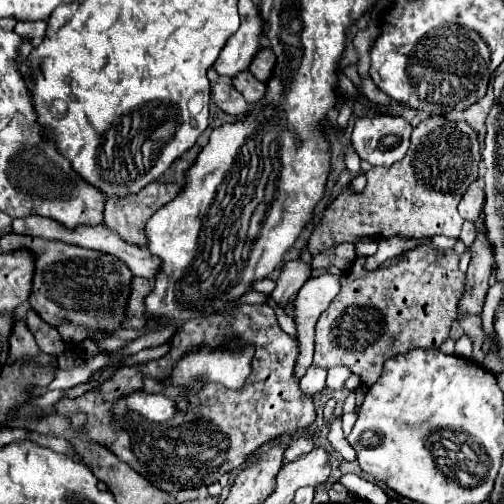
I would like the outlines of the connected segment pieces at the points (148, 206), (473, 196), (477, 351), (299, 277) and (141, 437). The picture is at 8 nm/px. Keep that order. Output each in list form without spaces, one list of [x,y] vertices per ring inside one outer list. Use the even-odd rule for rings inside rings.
[[[149,183],[137,195],[109,197],[105,201],[105,227],[115,231],[123,241],[131,245],[147,245],[145,223],[149,217],[173,201],[181,187],[177,183]]]
[[[475,181],[469,187],[469,191],[465,193],[465,199],[461,199],[461,203],[459,203],[459,215],[465,221],[477,223],[481,217],[481,209],[483,209],[483,189]]]
[[[477,315],[463,317],[463,319],[459,319],[459,325],[463,327],[465,335],[473,341],[473,353],[471,353],[471,359],[473,359],[473,361],[481,361],[481,359],[483,359],[481,343],[483,343],[483,339],[485,339],[483,329],[481,329],[481,317],[477,317]]]
[[[291,259],[283,265],[281,269],[281,275],[277,279],[277,287],[275,291],[271,293],[273,299],[285,307],[293,295],[297,295],[297,291],[303,287],[303,283],[309,279],[311,275],[311,269],[307,263],[303,263],[301,259]]]
[[[267,303],[239,305],[201,321],[187,321],[173,337],[171,351],[165,357],[143,365],[121,367],[105,385],[95,387],[77,399],[61,399],[55,407],[59,415],[71,415],[75,411],[87,413],[87,439],[109,447],[121,461],[125,461],[157,489],[167,493],[199,489],[217,483],[221,475],[229,473],[233,469],[229,461],[245,461],[255,449],[273,437],[281,433],[303,431],[307,423],[313,423],[313,399],[305,393],[299,393],[299,383],[295,379],[297,357],[297,339],[281,331],[275,319],[275,311]],[[237,343],[255,347],[251,375],[241,389],[231,391],[221,385],[205,385],[201,393],[193,393],[195,397],[185,399],[189,409],[185,413],[179,411],[173,421],[151,423],[145,421],[145,417],[139,413],[125,413],[121,421],[113,421],[113,401],[117,401],[117,397],[125,397],[125,393],[143,389],[145,377],[153,377],[157,381],[169,377],[181,353],[189,353],[189,349],[199,349],[201,345],[207,349],[223,349]],[[215,407],[225,409],[215,415]]]

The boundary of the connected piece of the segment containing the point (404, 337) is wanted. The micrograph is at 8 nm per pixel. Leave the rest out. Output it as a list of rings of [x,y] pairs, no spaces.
[[[421,245],[417,249],[411,249],[403,255],[403,261],[399,261],[397,265],[385,269],[377,267],[371,273],[363,269],[363,263],[365,263],[363,257],[355,259],[351,271],[347,271],[345,277],[341,279],[339,295],[321,313],[315,325],[313,363],[325,369],[333,365],[345,365],[351,369],[351,373],[359,375],[367,387],[371,387],[379,379],[385,359],[397,353],[411,351],[415,347],[439,349],[439,345],[447,339],[451,325],[459,319],[457,301],[463,291],[461,285],[465,275],[457,267],[459,255],[453,249],[437,249],[433,245]]]

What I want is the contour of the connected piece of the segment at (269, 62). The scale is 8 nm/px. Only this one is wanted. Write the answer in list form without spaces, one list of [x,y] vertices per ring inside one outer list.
[[[261,49],[261,51],[257,53],[257,57],[253,59],[249,71],[251,71],[261,83],[267,83],[267,81],[271,79],[271,75],[273,75],[275,61],[277,61],[277,59],[275,59],[275,55],[273,55],[269,49]]]

